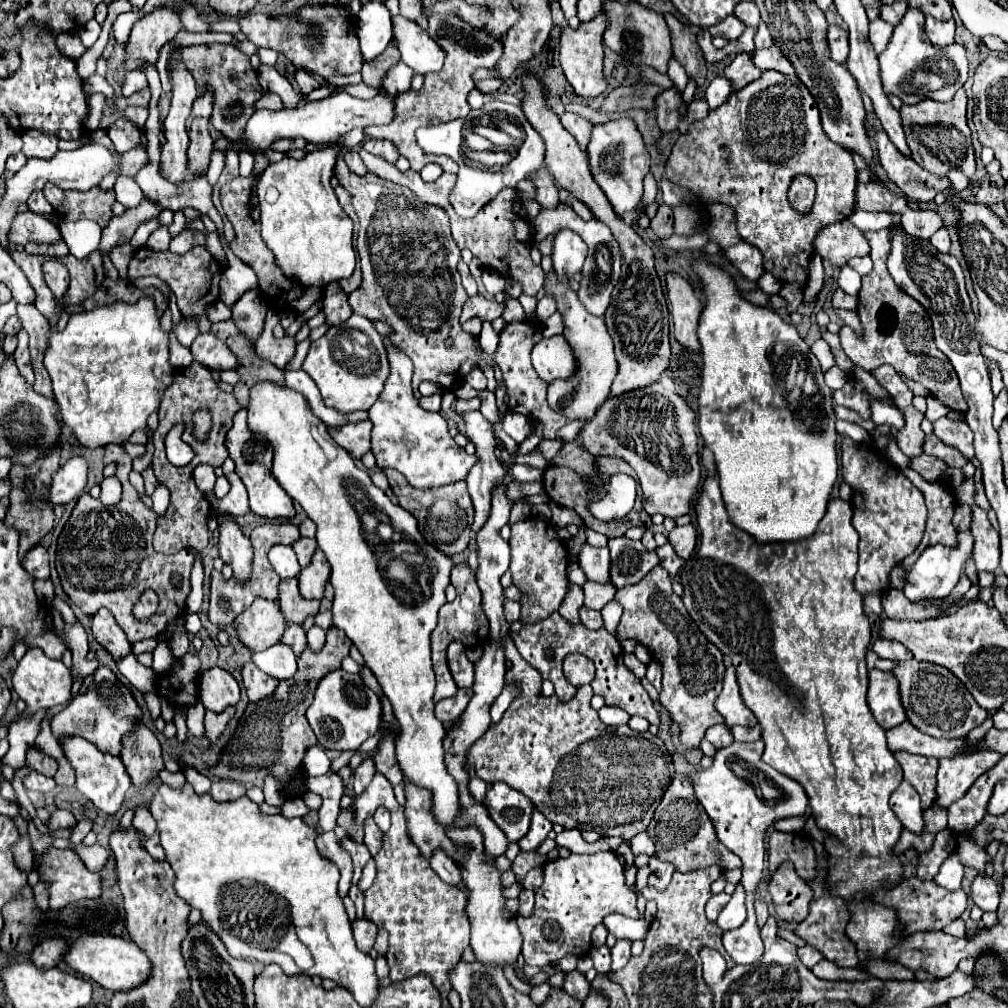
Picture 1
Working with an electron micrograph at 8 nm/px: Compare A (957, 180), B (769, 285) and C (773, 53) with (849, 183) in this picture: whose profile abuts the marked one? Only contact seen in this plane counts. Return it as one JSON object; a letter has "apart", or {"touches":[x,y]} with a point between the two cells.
{"A":"apart","B":{"touches":[773,276]},"C":{"touches":[779,71]}}

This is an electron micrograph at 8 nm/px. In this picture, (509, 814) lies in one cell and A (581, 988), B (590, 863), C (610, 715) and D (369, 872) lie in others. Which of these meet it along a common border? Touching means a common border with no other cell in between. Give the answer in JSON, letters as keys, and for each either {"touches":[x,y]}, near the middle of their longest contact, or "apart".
{"A":"apart","B":"apart","C":"apart","D":"apart"}

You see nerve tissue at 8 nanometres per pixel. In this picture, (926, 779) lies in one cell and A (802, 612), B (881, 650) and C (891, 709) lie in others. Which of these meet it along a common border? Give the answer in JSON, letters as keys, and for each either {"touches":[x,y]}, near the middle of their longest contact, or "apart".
{"A":{"touches":[898,764]},"B":"apart","C":"apart"}

